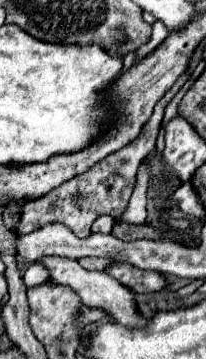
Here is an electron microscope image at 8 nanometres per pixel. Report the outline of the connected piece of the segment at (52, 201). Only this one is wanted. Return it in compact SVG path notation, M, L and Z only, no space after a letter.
M186 70L176 81L176 83L167 91L164 97L155 105L151 118L143 126L139 136L129 145L123 147L117 152L108 155L106 159L98 161L92 169L88 169L82 175L76 175L70 181L64 181L62 185L58 185L56 189L52 189L50 193L46 193L42 199L30 201L22 207L22 217L20 223L16 227L18 235L26 235L46 223L64 223L68 225L78 237L88 237L92 231L92 223L96 221L96 217L100 215L112 215L112 217L120 217L130 201L134 183L136 183L136 171L140 161L149 155L154 148L148 145L156 145L156 139L162 124L164 110L167 104L172 100L180 88L185 84L190 76Z

